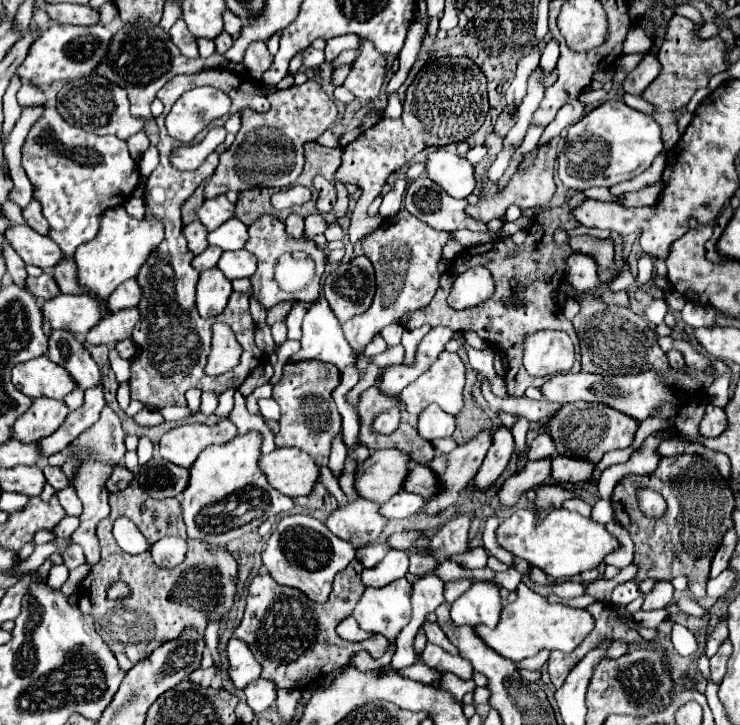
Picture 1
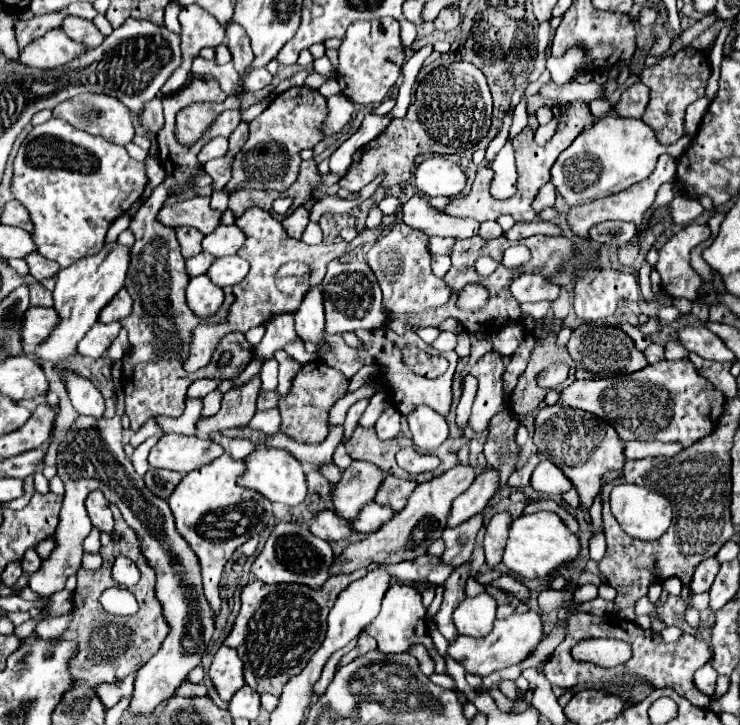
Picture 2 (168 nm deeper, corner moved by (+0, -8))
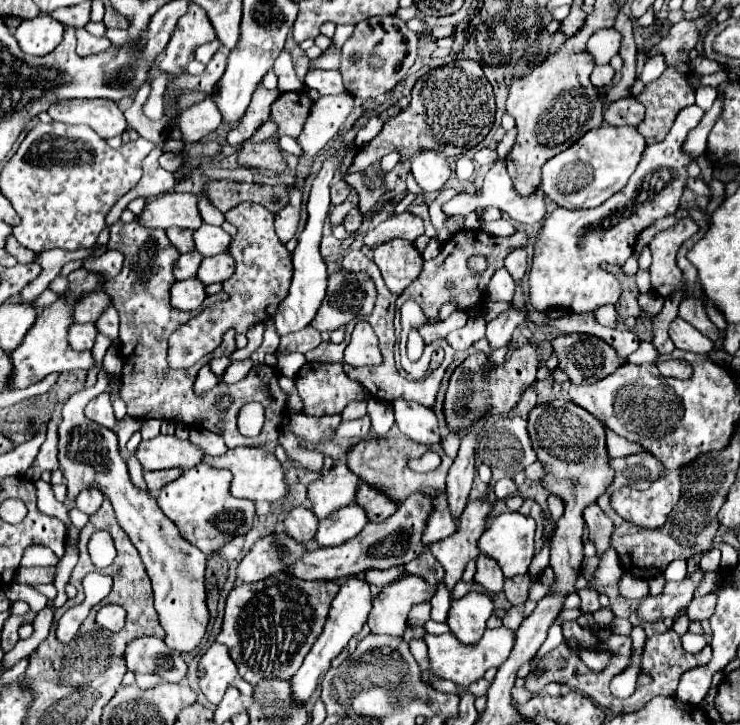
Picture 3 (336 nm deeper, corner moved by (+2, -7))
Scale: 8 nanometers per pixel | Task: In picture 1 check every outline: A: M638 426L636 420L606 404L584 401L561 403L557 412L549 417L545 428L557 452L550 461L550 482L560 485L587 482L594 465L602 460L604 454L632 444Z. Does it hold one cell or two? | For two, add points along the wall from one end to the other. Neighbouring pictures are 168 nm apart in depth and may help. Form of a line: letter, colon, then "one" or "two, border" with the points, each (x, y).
A: two, border (557, 455), (561, 454), (569, 458), (586, 460), (594, 464)

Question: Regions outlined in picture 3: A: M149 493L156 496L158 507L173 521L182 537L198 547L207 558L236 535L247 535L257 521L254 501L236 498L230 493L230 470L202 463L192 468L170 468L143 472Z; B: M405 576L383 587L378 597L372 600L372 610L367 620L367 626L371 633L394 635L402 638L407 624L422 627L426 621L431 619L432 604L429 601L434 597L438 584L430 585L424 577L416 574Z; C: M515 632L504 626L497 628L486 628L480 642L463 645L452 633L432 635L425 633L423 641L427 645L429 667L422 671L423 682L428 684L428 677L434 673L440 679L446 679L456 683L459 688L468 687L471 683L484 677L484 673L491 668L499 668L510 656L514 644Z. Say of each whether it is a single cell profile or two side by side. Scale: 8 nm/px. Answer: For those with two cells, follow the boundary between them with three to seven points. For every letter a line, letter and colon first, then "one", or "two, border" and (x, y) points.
A: two, border (184, 469), (173, 481), (168, 482), (158, 492), (157, 496)
B: two, border (428, 601), (417, 602), (409, 610), (406, 617), (407, 623)
C: one

